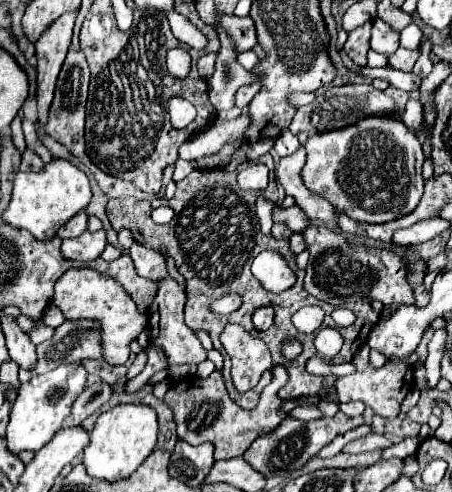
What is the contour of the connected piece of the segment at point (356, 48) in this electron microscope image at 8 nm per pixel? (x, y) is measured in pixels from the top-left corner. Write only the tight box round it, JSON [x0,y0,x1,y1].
[343,21,373,67]

